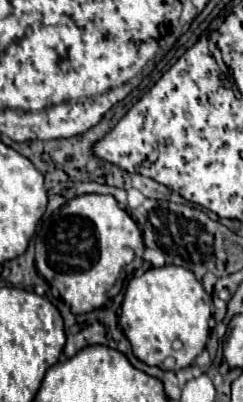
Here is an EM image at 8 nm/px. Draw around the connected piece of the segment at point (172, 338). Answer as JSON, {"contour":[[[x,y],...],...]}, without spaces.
{"contour":[[[176,265],[152,267],[142,277],[134,277],[124,295],[120,327],[128,337],[134,355],[165,371],[190,367],[206,347],[212,317],[212,297],[192,271]]]}

